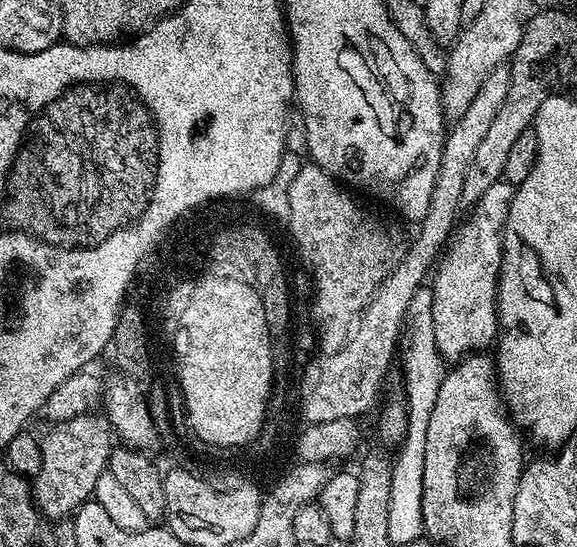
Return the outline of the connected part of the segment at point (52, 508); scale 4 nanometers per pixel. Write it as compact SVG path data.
M89 413L79 415L70 421L49 426L48 436L40 443L42 453L42 469L34 477L32 483L32 497L36 500L36 505L44 518L49 521L64 521L76 512L83 503L89 502L93 498L98 477L108 469L108 459L112 456L114 446L114 432L111 423L100 413Z

